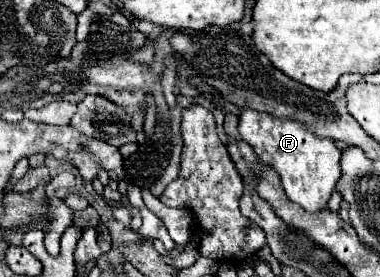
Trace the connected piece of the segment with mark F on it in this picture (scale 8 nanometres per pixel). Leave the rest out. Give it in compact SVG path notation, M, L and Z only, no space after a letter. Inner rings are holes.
M243 108L239 114L239 134L247 144L253 146L261 162L275 168L291 202L297 202L309 212L317 212L327 206L327 200L341 178L341 150L331 138L319 138L309 130L307 124L291 118L277 118L275 124L261 122L261 112L247 108Z

